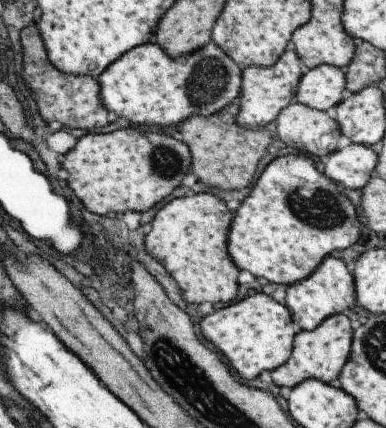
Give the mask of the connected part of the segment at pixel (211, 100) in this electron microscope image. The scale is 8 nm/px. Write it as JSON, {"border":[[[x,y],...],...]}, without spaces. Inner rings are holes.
{"border":[[[210,41],[205,47],[181,57],[169,57],[159,47],[159,43],[147,42],[134,47],[113,61],[98,79],[101,87],[101,103],[113,118],[123,117],[137,127],[143,123],[169,127],[169,125],[180,125],[193,115],[209,117],[214,113],[219,113],[231,102],[236,102],[241,95],[243,71],[213,41]]]}

